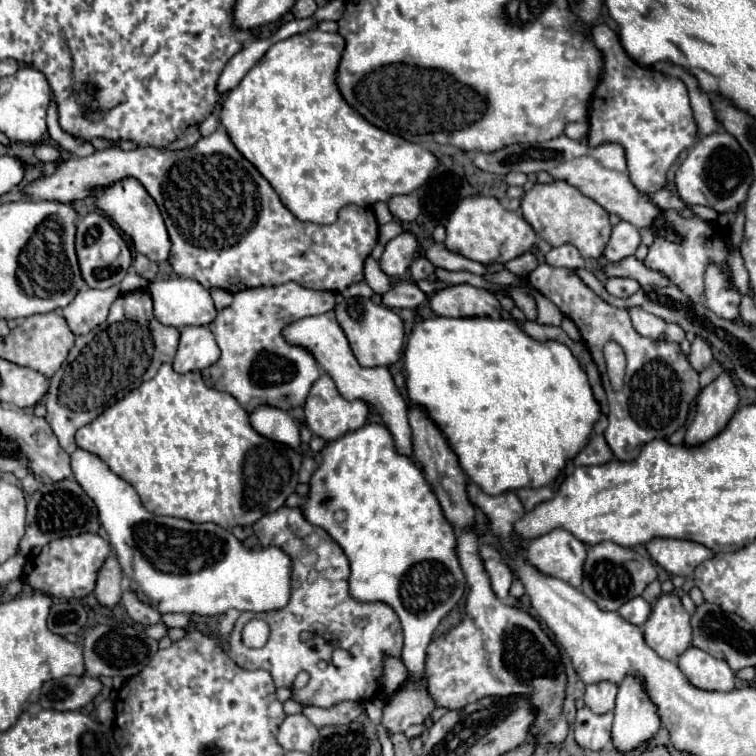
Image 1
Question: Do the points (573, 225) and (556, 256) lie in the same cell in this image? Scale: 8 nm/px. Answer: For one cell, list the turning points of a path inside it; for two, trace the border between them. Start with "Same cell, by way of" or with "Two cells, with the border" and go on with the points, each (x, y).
Two cells, with the border (552, 247), (572, 244), (579, 250), (579, 254), (588, 261)

